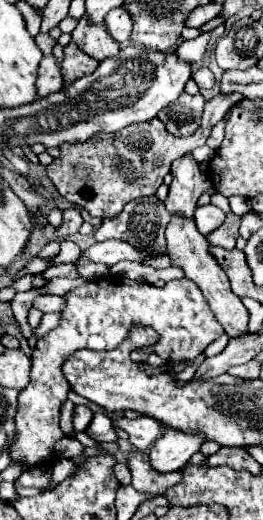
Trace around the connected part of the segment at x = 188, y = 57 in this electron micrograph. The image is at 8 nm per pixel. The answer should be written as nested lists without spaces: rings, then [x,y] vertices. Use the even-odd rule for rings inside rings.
[[[225,25],[203,33],[195,39],[183,41],[175,51],[175,54],[184,61],[197,62],[201,60],[204,56],[208,40],[212,35],[216,35],[220,31],[221,35],[225,32]]]

